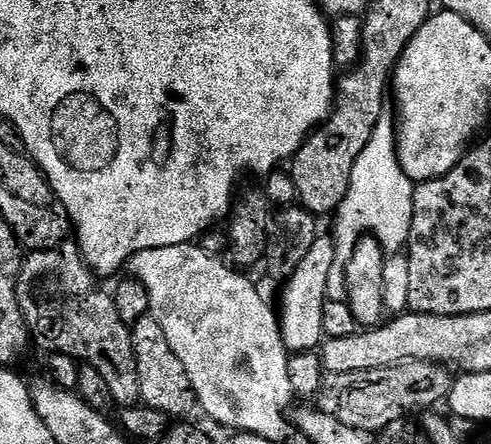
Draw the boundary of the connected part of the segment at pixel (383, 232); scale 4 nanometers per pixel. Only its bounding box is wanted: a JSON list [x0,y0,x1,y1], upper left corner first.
[341,114,416,253]

